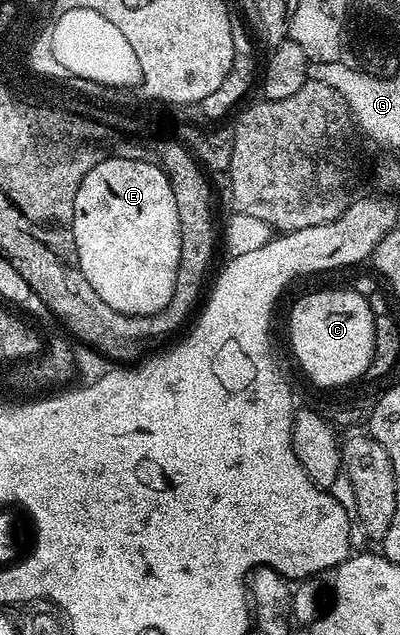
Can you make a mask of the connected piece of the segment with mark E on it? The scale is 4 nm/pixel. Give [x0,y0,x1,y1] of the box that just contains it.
[71,156,180,317]

